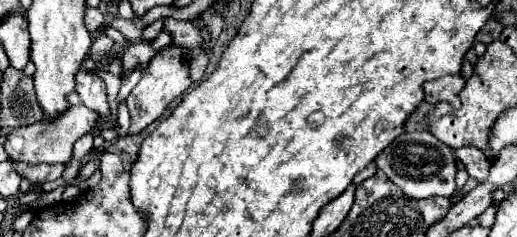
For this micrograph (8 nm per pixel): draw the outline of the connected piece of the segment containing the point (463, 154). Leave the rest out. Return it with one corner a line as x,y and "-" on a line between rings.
460,147
454,153
466,165
468,175
474,177
478,183
484,183
484,179
488,177
488,171
492,167
492,163
486,159
486,155
476,147

